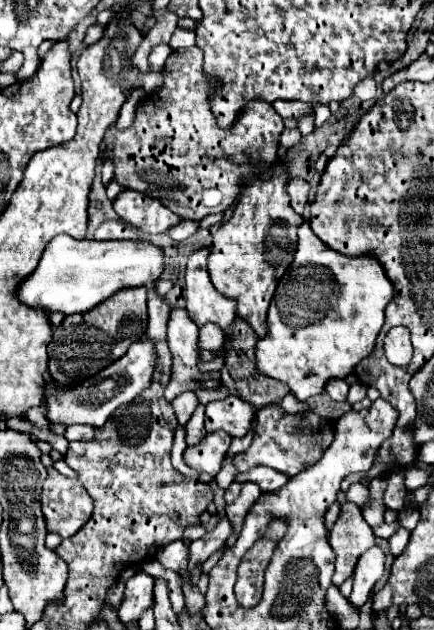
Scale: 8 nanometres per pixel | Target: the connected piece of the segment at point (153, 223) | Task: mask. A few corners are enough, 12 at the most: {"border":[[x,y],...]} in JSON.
{"border":[[124,189],[114,211],[144,233],[166,233],[182,219],[158,199]]}

